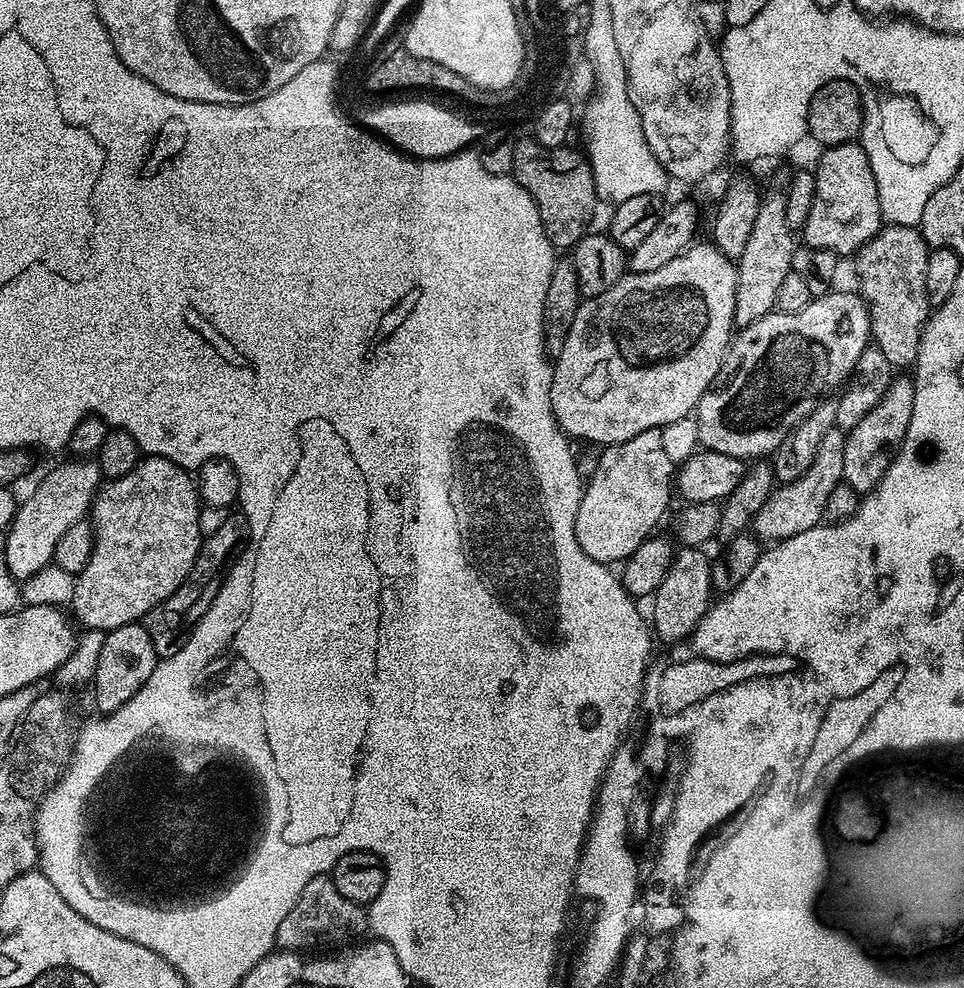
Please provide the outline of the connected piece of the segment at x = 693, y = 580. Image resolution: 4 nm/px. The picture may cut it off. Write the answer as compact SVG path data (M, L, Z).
M681 547L672 557L672 565L670 570L666 570L666 578L662 578L662 586L658 586L650 600L655 639L659 643L661 640L664 646L688 639L698 622L708 613L713 600L712 564L707 554L700 548Z

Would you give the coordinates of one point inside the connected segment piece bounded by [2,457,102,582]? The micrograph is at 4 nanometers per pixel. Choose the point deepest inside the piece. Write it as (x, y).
(64, 496)

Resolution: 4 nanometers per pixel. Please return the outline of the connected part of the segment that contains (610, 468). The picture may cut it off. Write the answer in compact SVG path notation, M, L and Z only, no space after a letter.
M651 428L642 430L642 434L634 434L634 438L626 442L607 445L601 451L604 453L596 464L596 473L589 480L587 477L583 485L574 522L574 534L578 538L578 546L582 546L587 556L600 564L619 565L659 529L656 527L659 526L672 496L674 497L674 464L672 468L672 456L664 445L664 435L661 429Z

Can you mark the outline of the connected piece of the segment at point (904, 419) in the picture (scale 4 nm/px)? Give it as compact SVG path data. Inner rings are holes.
M908 374L897 375L890 382L882 400L858 422L858 426L847 429L842 450L843 483L850 485L859 494L872 492L878 482L892 465L900 443L906 438L906 430L910 426L910 414L914 414L914 390L916 385L913 377Z

